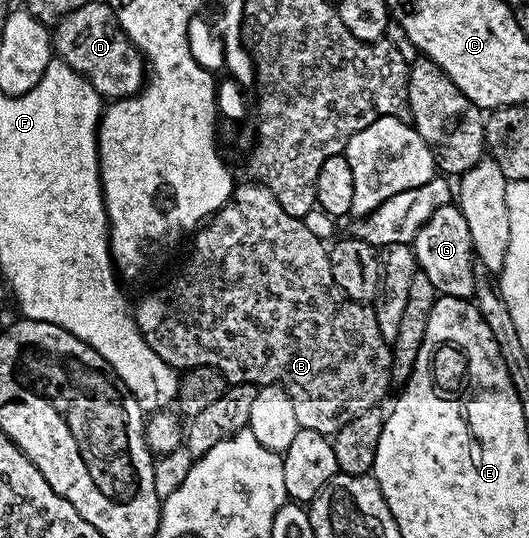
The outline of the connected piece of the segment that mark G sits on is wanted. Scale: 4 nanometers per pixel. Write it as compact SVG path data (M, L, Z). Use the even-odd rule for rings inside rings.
M449 203L438 207L411 241L419 272L430 278L437 294L446 297L471 298L474 294L474 254L470 243L470 227L462 215L459 204Z

